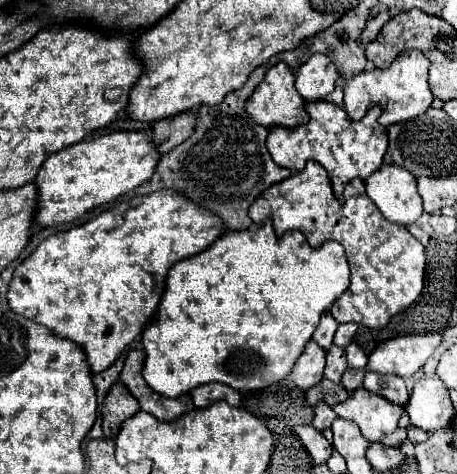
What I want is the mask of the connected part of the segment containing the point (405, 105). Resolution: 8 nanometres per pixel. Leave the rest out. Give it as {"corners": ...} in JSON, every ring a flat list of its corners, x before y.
{"corners":[[405,51,391,63,389,69,373,69,373,71,363,71,355,77,351,77,345,85,345,111,353,121,361,121,365,113,373,105,381,105,383,115,379,117,379,123,389,127,393,123,409,121,419,115,423,115,431,103,433,103,433,93,427,83,429,75,429,61,421,51]]}

